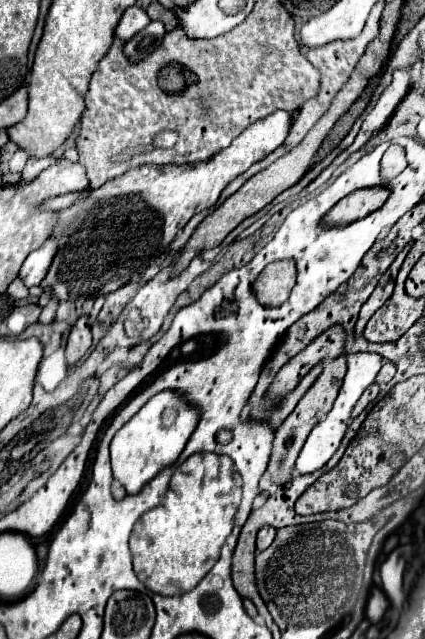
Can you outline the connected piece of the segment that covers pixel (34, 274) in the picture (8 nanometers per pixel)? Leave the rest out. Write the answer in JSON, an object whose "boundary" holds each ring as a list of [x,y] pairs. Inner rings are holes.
{"boundary":[[[50,238],[46,244],[42,244],[38,250],[34,250],[22,264],[18,278],[24,282],[24,286],[38,286],[42,278],[46,276],[46,270],[50,268],[50,262],[56,254],[56,240]]]}

